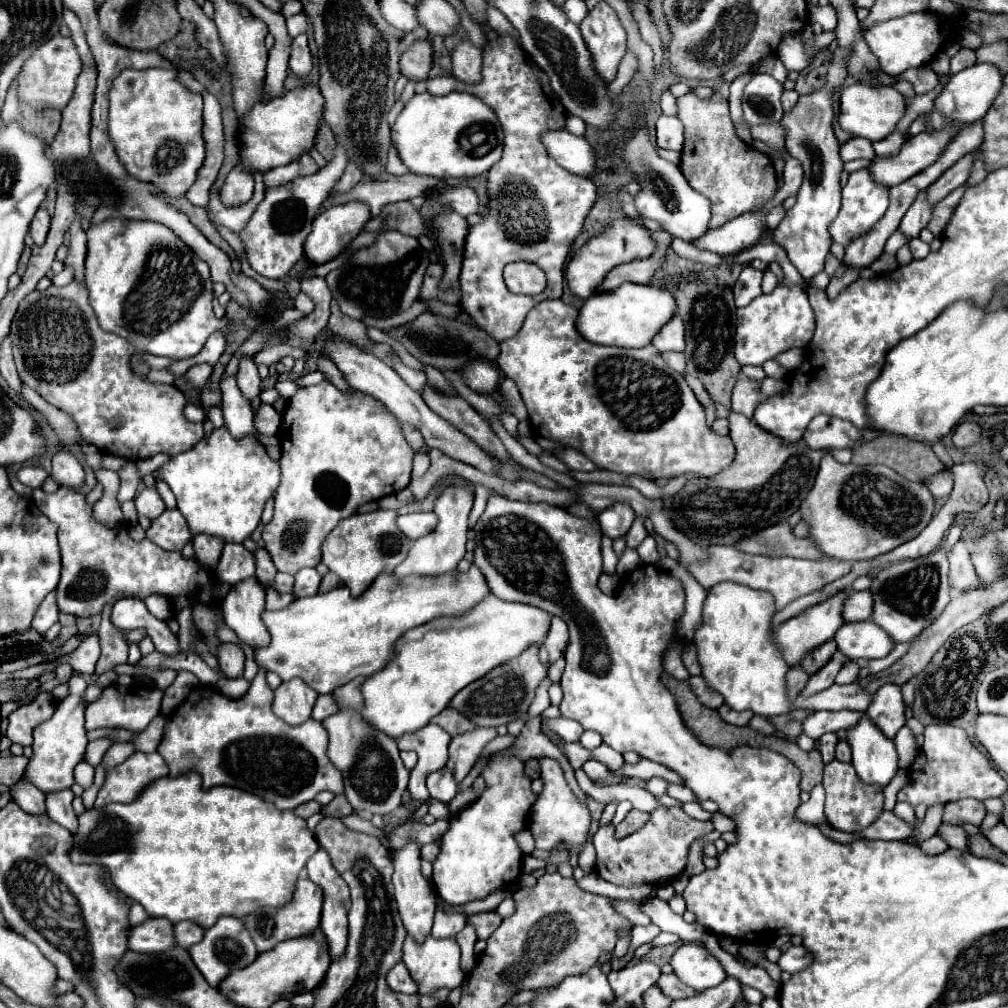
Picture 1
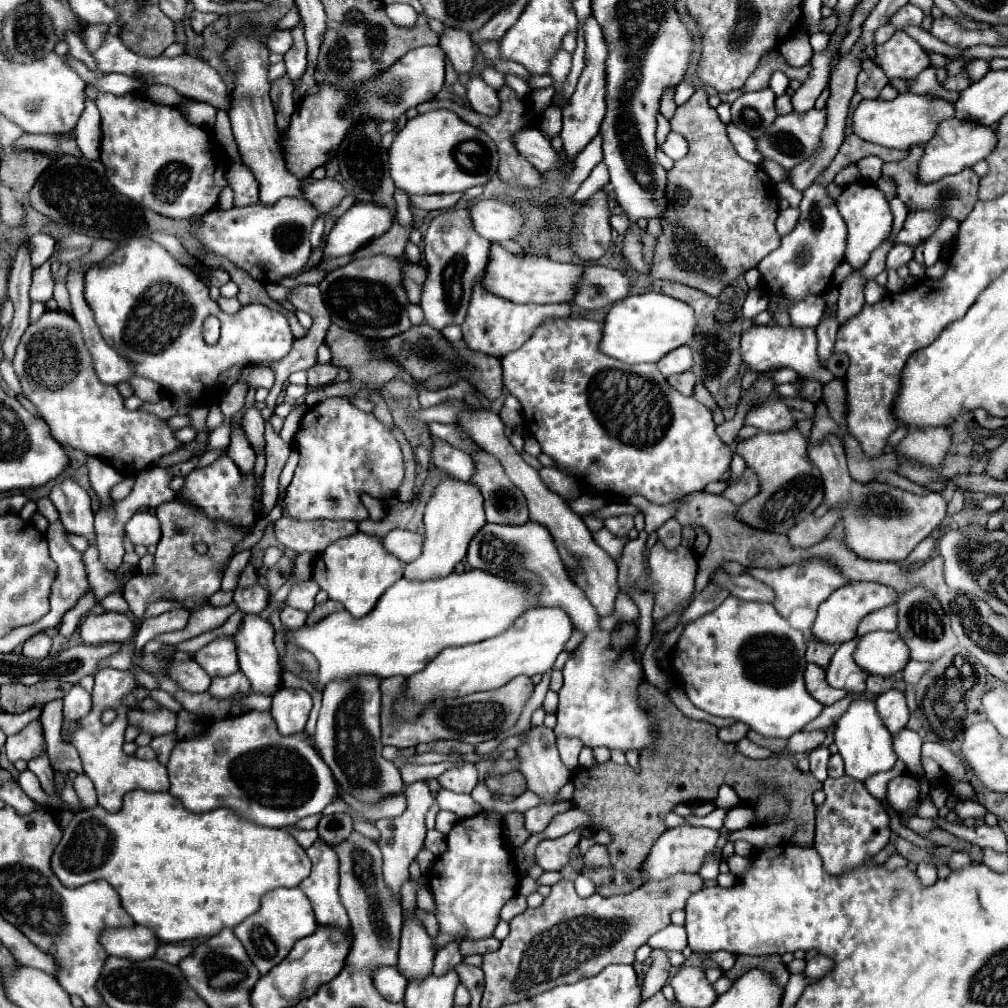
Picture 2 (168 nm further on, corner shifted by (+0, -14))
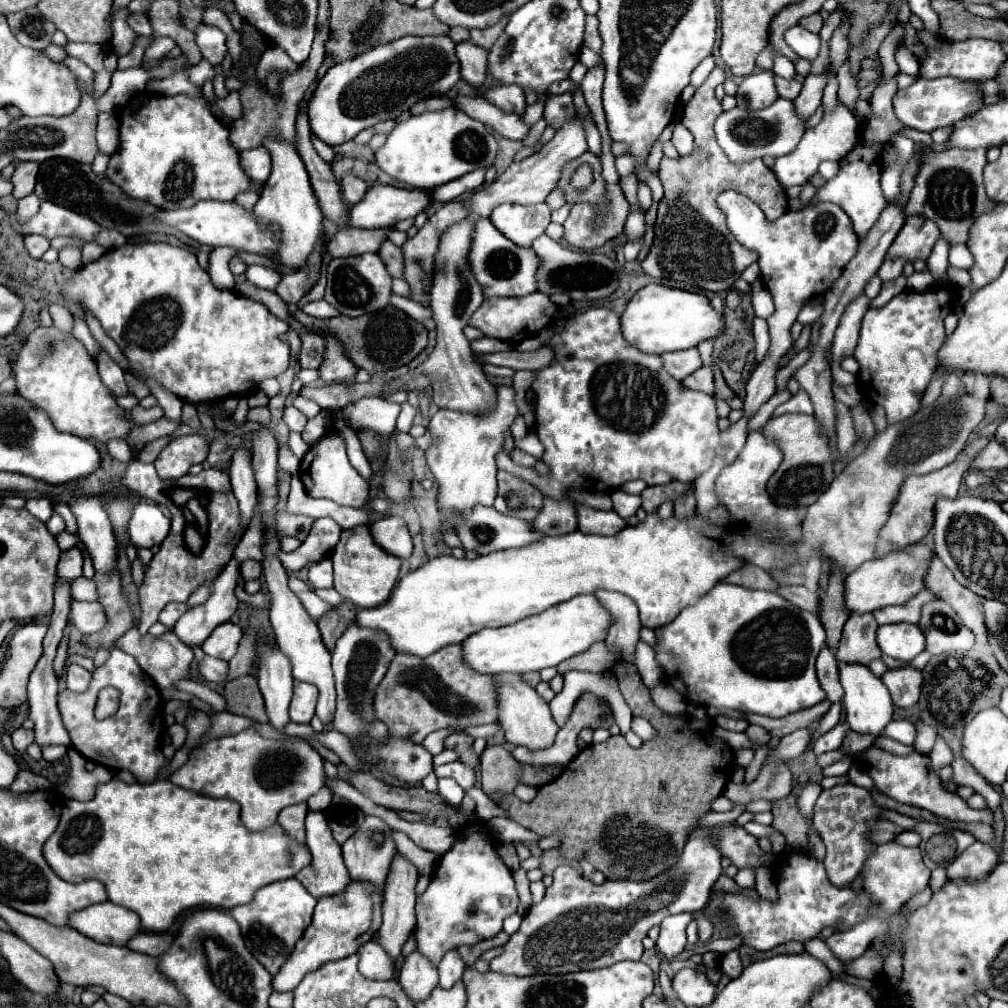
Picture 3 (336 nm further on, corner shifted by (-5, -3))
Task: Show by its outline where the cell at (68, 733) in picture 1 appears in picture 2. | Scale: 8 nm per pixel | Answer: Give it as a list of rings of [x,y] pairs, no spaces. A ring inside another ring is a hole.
[[[74,685],[64,697],[64,717],[70,723],[74,723],[76,719],[84,717],[88,711],[90,711],[90,693],[84,687]]]

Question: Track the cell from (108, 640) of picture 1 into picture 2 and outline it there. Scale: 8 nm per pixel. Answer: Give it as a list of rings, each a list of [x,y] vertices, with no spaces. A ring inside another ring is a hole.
[[[178,605],[178,607],[174,607],[172,611],[166,611],[166,613],[162,613],[162,615],[144,619],[144,623],[142,623],[142,627],[140,627],[142,639],[140,639],[140,637],[136,639],[136,649],[142,649],[142,647],[144,647],[150,639],[154,639],[156,635],[184,629],[186,623],[188,623],[188,617],[190,617],[190,611],[188,611],[186,607],[182,607],[182,605]]]

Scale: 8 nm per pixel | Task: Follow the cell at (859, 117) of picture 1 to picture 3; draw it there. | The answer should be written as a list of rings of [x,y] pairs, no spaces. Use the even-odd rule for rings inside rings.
[[[953,76],[949,78],[917,78],[909,88],[897,90],[893,96],[893,110],[901,124],[907,128],[919,130],[919,132],[933,132],[935,128],[953,126],[957,120],[977,112],[977,108],[983,106],[983,96],[977,88],[977,82],[971,80],[957,80]]]

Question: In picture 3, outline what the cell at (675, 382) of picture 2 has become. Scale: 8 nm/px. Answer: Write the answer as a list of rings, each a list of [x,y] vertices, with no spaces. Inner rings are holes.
[[[701,366],[699,370],[695,370],[691,376],[687,376],[683,380],[683,386],[691,388],[691,390],[701,390],[705,394],[713,394],[713,372],[711,372],[711,366]]]

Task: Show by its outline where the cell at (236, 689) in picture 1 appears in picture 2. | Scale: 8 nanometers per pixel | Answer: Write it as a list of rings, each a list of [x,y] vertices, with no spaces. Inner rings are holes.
[[[248,695],[248,699],[246,699],[246,705],[250,705],[252,709],[260,709],[260,711],[268,711],[270,709],[270,699],[268,697],[262,697],[262,695]]]

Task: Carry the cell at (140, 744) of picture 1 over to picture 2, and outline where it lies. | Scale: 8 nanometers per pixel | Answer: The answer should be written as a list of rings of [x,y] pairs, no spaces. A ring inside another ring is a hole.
[[[170,733],[170,735],[160,735],[160,737],[154,737],[152,739],[152,749],[158,753],[158,761],[162,763],[162,765],[166,765],[168,763],[168,759],[170,759],[170,753],[172,753],[172,749],[174,749],[174,745],[178,743],[178,737],[176,737],[176,733]]]

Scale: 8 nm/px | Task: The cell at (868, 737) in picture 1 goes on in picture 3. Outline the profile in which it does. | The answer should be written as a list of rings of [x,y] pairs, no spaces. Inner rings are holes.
[[[841,664],[839,676],[841,676],[841,686],[845,690],[843,710],[845,710],[845,722],[849,724],[849,728],[859,734],[881,736],[885,726],[893,720],[893,702],[881,678],[873,676],[871,670],[861,664]]]

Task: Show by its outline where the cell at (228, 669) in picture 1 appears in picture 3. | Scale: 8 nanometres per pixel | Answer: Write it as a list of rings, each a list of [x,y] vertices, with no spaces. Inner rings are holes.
[[[225,622],[211,632],[211,636],[201,644],[201,648],[207,656],[231,660],[237,654],[241,638],[243,638],[243,630],[233,622]]]

